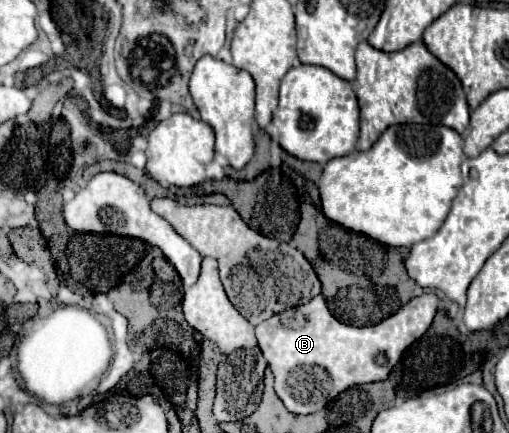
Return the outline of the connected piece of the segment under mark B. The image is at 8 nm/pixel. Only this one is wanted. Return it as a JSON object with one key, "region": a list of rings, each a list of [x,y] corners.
{"region":[[[425,292],[379,324],[359,328],[339,322],[319,294],[307,304],[289,308],[261,322],[255,334],[273,370],[275,392],[285,408],[293,414],[311,414],[351,386],[387,380],[403,352],[429,330],[437,308],[439,298],[433,292]]]}

